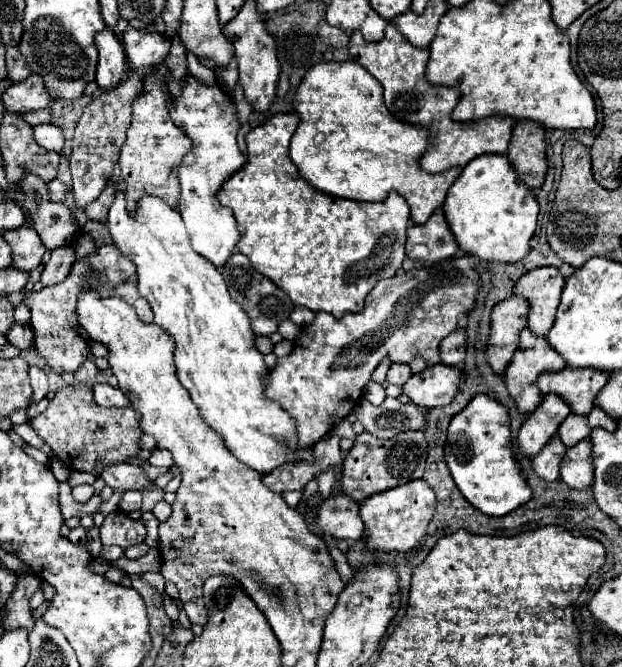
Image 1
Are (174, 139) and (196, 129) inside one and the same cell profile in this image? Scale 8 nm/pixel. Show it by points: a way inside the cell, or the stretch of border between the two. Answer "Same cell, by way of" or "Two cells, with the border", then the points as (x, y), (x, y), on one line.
Two cells, with the border (169, 112), (173, 123), (183, 129), (187, 137), (190, 137), (192, 141), (191, 151), (185, 155), (179, 167)

